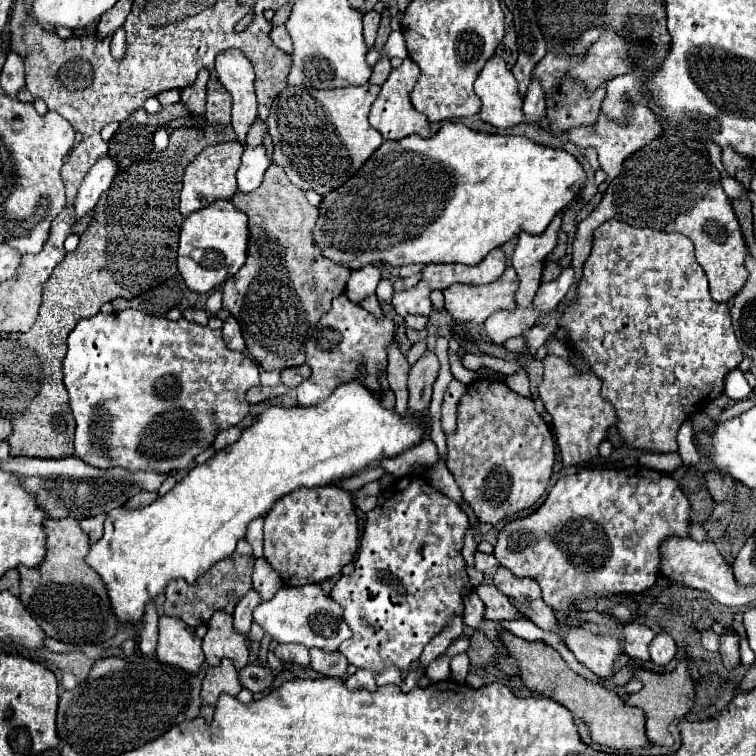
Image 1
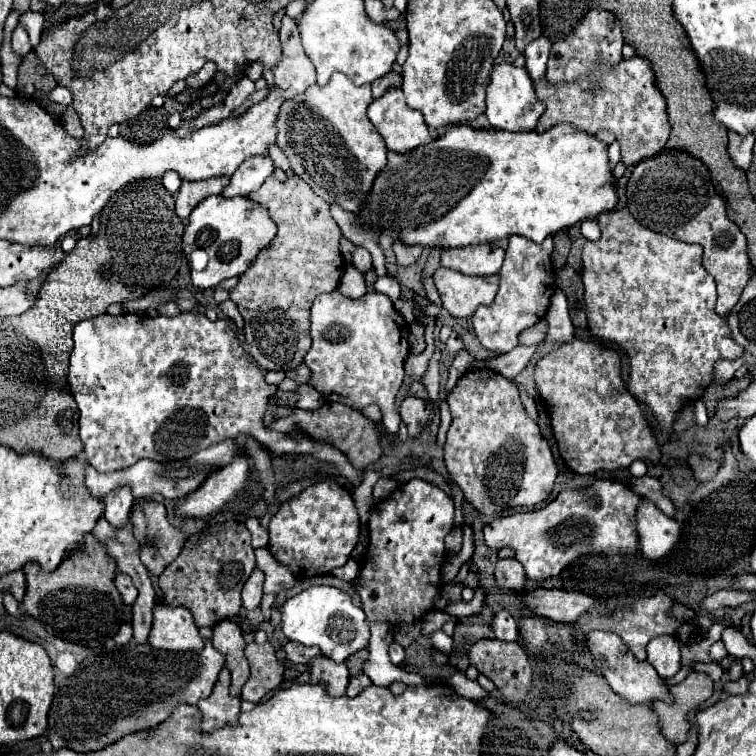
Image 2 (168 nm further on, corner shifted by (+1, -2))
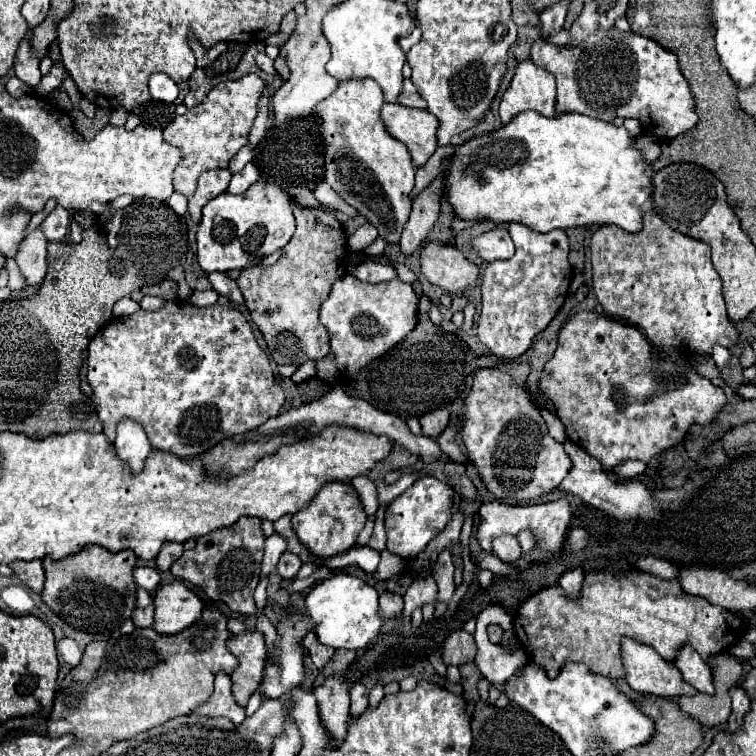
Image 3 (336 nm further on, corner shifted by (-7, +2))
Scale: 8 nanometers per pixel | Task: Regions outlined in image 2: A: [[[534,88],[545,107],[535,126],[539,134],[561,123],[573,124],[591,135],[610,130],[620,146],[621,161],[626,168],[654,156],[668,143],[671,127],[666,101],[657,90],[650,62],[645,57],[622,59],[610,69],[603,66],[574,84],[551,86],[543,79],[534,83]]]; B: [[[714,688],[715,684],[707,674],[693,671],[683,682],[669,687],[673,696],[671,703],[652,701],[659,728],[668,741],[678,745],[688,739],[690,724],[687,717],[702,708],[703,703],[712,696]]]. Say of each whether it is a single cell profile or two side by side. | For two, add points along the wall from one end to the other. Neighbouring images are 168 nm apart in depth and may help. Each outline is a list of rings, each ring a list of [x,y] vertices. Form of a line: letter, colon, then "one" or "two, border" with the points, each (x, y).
A: one
B: one

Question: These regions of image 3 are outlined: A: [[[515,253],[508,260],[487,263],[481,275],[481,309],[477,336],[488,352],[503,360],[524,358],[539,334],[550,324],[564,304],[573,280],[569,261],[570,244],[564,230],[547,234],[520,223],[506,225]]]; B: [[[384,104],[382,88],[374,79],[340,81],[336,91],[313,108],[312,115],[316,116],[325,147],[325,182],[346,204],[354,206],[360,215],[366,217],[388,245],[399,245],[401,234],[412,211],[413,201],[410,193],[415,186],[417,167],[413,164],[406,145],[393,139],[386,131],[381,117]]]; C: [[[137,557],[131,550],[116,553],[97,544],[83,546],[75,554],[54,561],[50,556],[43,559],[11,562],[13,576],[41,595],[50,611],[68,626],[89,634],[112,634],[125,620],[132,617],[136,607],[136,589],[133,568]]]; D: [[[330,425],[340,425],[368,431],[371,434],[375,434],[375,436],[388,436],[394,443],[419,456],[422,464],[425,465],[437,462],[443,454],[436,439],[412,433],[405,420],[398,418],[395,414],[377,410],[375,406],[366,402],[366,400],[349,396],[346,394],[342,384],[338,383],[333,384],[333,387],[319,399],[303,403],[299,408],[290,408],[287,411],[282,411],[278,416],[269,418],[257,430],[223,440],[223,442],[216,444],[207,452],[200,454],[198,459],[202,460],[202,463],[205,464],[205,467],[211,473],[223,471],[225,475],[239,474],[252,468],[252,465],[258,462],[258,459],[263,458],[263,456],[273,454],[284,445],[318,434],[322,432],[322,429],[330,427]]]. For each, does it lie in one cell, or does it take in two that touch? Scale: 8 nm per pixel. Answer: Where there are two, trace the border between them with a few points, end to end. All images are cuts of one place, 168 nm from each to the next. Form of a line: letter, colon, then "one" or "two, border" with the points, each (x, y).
A: one
B: one
C: two, border (42, 559), (44, 582), (41, 594)
D: one

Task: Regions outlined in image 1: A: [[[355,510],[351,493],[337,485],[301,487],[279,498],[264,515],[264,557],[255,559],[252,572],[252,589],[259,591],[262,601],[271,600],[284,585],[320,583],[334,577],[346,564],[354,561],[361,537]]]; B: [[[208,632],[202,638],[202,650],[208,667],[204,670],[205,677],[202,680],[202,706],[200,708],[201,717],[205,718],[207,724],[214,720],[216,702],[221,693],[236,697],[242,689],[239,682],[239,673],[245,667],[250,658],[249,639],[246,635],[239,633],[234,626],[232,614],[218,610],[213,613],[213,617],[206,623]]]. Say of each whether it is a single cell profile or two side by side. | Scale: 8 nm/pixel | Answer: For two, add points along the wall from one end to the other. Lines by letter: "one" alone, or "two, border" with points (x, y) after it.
A: two, border (263, 557), (274, 570), (284, 584)
B: two, border (208, 666), (218, 665), (227, 658), (232, 662), (237, 671)

